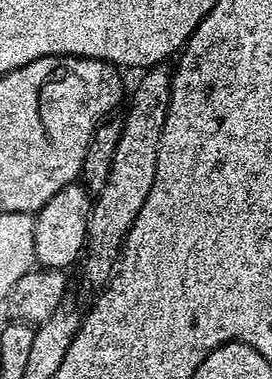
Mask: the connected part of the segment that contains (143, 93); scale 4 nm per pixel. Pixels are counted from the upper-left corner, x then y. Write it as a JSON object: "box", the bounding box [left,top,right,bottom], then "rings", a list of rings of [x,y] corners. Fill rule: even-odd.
{"box":[80,66,171,285],"rings":[[[165,66],[151,67],[134,87],[130,108],[122,119],[120,141],[116,145],[116,157],[112,157],[112,173],[104,189],[100,189],[92,199],[90,220],[86,230],[86,246],[80,268],[90,283],[105,285],[110,282],[122,254],[125,243],[144,201],[148,201],[148,189],[156,181],[156,165],[160,153],[160,137],[168,117],[170,104],[171,72]]]}

